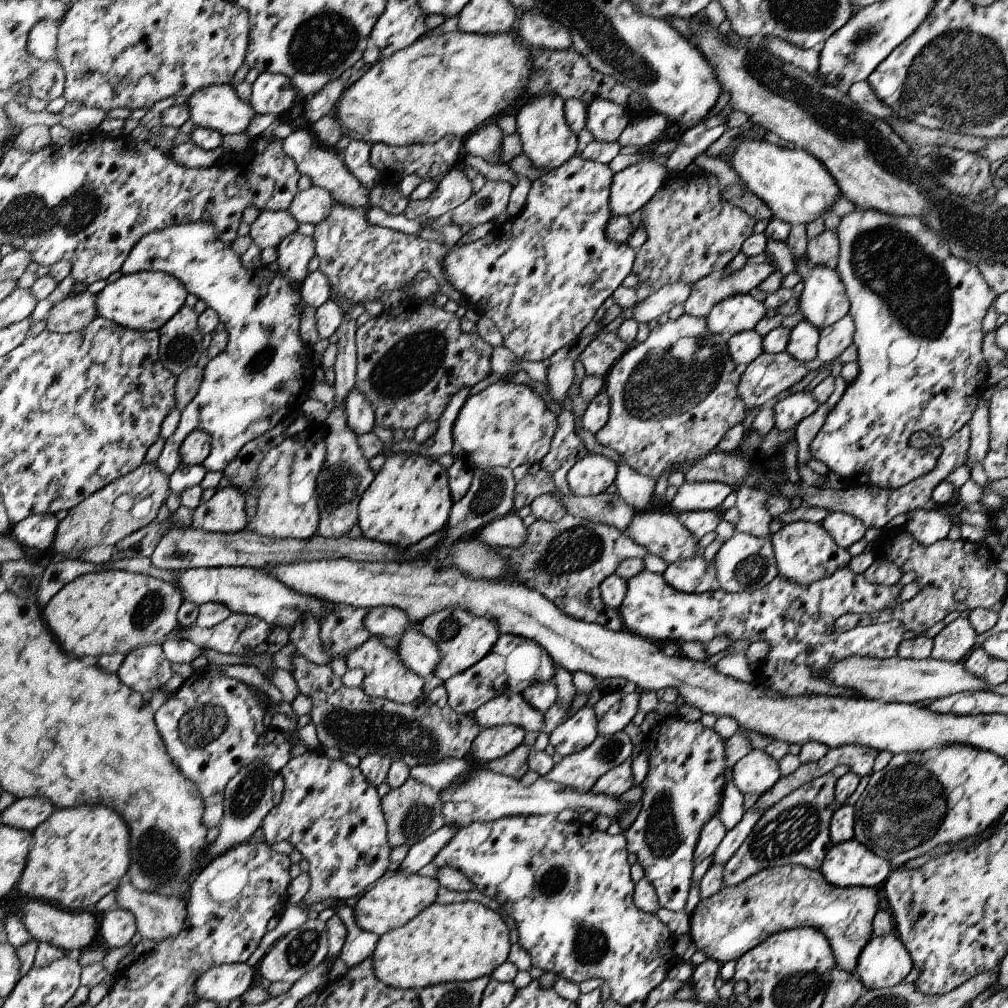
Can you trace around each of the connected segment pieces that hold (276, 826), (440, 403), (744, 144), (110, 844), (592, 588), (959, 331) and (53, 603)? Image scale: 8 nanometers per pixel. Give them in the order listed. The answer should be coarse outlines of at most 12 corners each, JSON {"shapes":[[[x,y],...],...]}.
{"shapes":[[[307,749],[261,828],[308,861],[320,908],[388,871],[378,788]],[[432,298],[356,332],[375,423],[435,422],[493,347]],[[735,137],[724,153],[750,192],[790,225],[841,195],[808,152]],[[106,806],[56,809],[32,831],[16,890],[93,911],[131,862]],[[536,520],[496,547],[563,613],[624,629],[600,582],[650,552],[614,526]],[[856,208],[860,371],[810,444],[849,485],[932,472],[987,384],[997,295],[920,216]],[[110,569],[48,601],[78,658],[162,645],[183,601],[170,583]]]}

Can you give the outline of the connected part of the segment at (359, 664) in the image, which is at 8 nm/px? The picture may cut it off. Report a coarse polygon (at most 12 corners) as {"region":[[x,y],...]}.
{"region":[[379,637],[346,654],[362,668],[367,696],[410,704],[423,694],[415,674]]}

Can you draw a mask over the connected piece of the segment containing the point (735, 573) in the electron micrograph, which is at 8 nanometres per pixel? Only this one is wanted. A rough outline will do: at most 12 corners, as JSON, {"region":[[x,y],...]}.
{"region":[[734,533],[716,554],[718,585],[731,594],[779,574],[771,540]]}

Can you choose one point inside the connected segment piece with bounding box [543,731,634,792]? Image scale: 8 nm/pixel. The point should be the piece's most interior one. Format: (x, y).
(580, 771)

